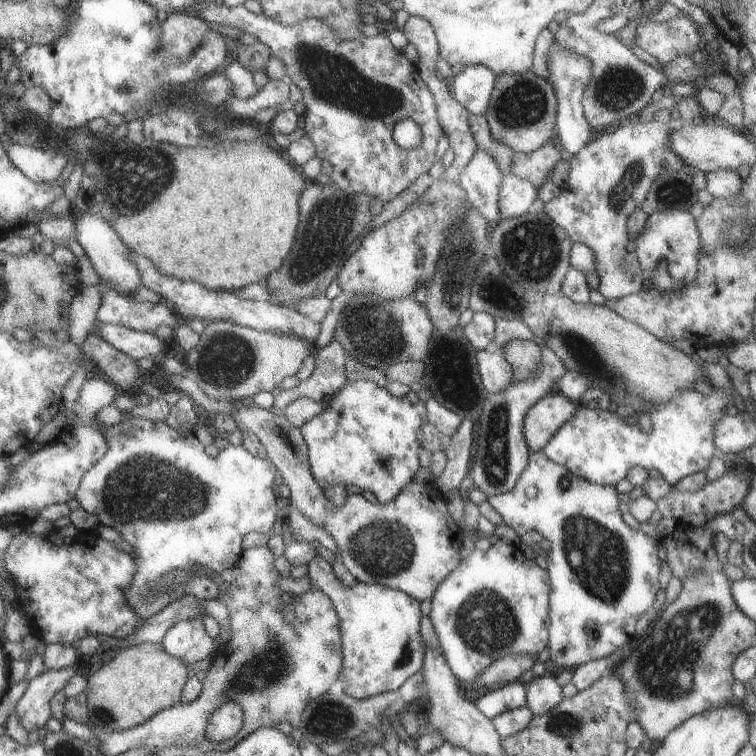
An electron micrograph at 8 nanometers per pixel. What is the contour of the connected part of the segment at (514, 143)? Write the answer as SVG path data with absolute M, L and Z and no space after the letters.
M529 69L523 73L497 75L489 103L483 114L490 136L497 142L511 148L512 152L529 153L546 144L555 135L554 117L556 112L556 95L547 79L542 79Z

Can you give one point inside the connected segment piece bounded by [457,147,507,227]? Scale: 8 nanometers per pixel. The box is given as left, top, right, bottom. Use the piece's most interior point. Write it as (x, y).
(480, 180)

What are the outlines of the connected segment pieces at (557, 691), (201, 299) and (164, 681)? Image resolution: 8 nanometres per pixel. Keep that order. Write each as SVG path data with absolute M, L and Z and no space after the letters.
M551 676L534 677L525 684L524 706L533 714L541 715L554 708L564 697L561 688Z
M133 252L132 258L140 269L143 286L166 299L183 317L200 320L203 323L223 320L257 331L293 334L309 344L313 344L318 336L319 323L311 322L284 305L277 305L269 301L244 300L236 296L233 291L215 291L197 284L197 282L185 281L179 277L164 274L152 259L146 258L144 255Z
M142 643L117 651L88 678L89 724L109 733L140 727L159 712L180 704L189 680L187 664L169 655L162 643Z

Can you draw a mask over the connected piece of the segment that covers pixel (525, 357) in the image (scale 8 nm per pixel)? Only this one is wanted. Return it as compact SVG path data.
M510 339L502 350L502 356L511 370L513 381L526 380L540 364L540 348L531 341Z

